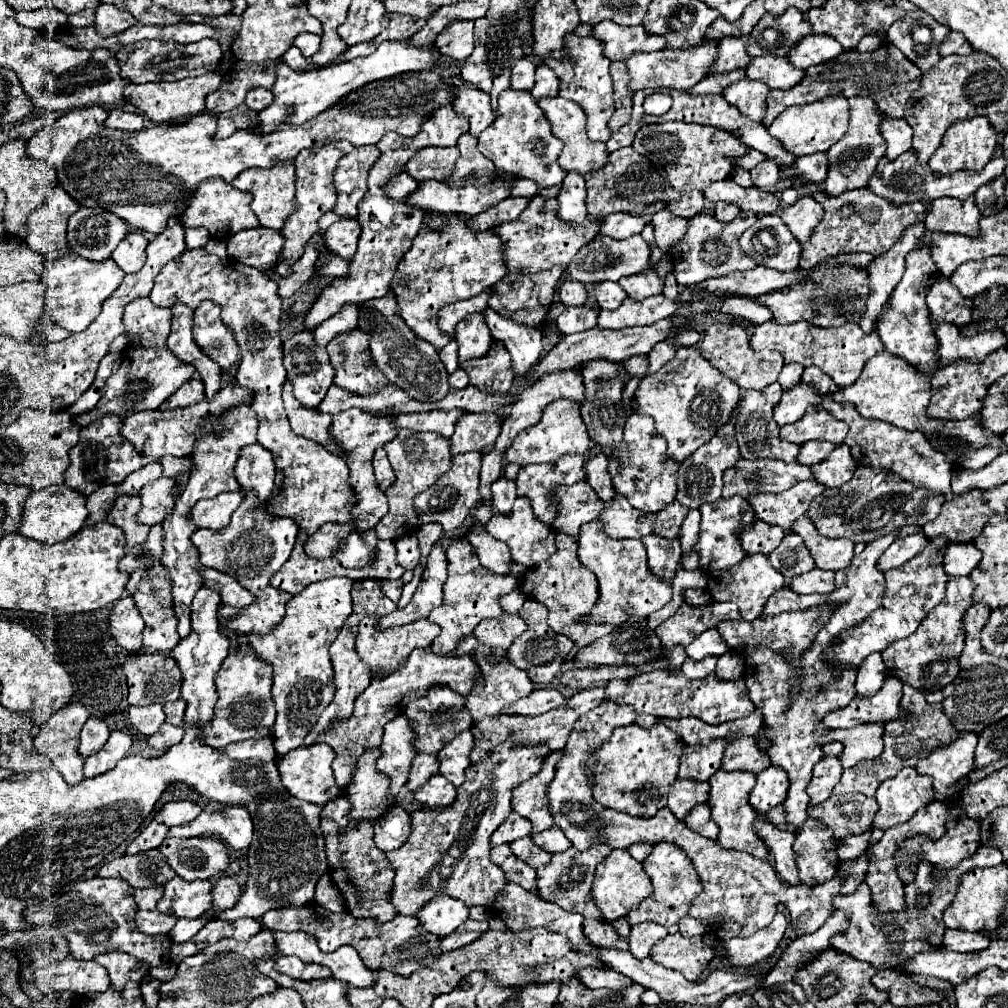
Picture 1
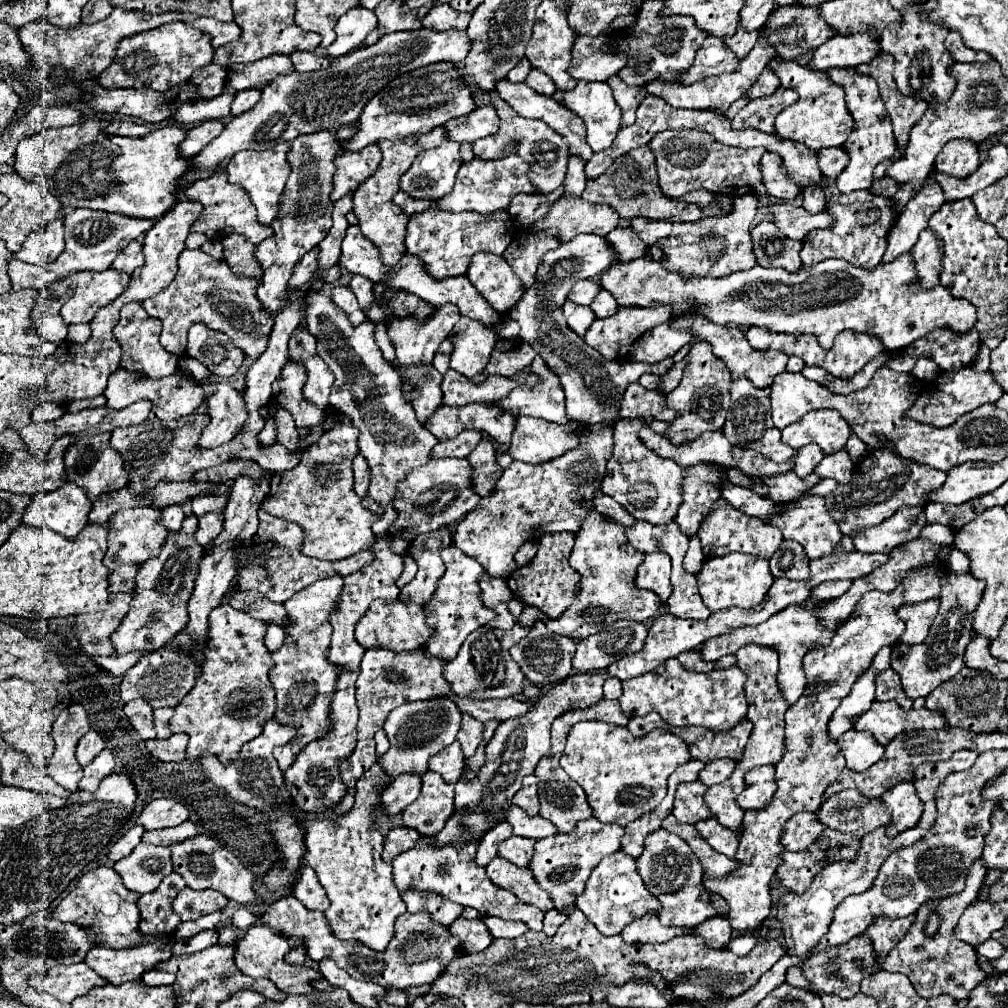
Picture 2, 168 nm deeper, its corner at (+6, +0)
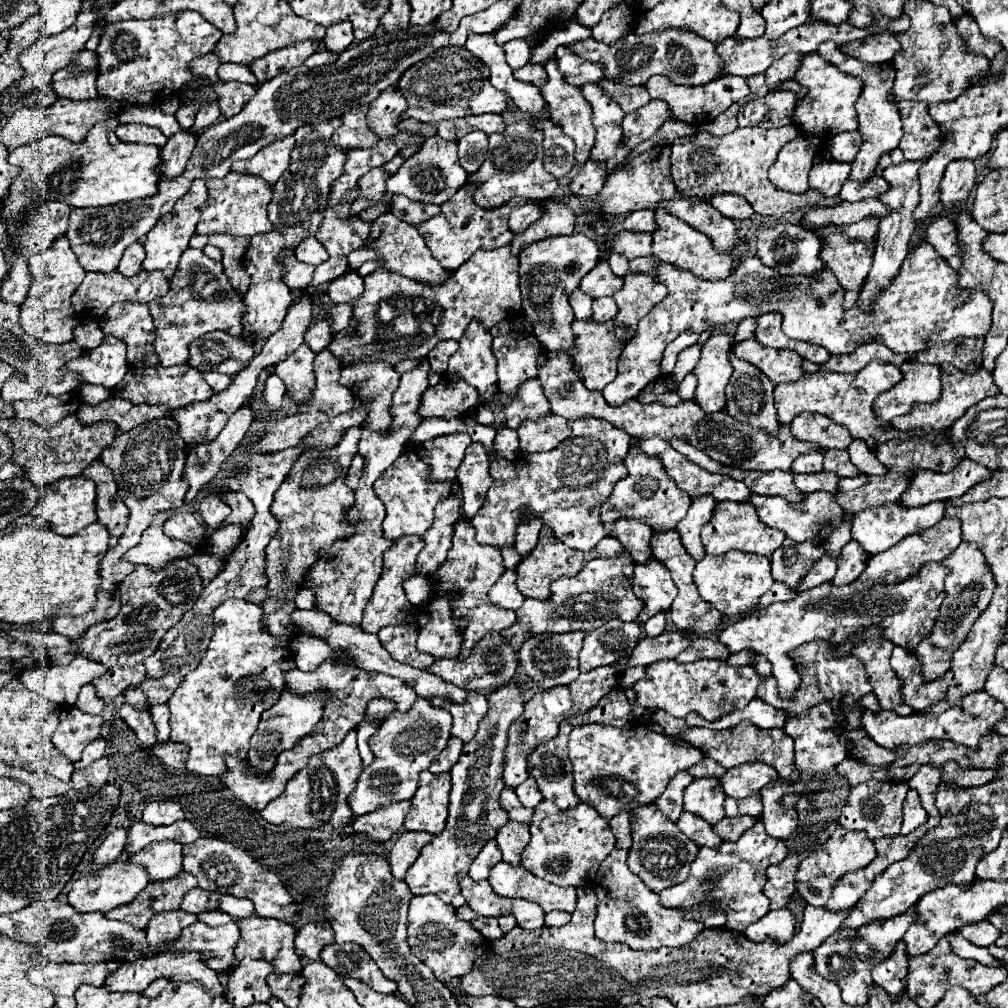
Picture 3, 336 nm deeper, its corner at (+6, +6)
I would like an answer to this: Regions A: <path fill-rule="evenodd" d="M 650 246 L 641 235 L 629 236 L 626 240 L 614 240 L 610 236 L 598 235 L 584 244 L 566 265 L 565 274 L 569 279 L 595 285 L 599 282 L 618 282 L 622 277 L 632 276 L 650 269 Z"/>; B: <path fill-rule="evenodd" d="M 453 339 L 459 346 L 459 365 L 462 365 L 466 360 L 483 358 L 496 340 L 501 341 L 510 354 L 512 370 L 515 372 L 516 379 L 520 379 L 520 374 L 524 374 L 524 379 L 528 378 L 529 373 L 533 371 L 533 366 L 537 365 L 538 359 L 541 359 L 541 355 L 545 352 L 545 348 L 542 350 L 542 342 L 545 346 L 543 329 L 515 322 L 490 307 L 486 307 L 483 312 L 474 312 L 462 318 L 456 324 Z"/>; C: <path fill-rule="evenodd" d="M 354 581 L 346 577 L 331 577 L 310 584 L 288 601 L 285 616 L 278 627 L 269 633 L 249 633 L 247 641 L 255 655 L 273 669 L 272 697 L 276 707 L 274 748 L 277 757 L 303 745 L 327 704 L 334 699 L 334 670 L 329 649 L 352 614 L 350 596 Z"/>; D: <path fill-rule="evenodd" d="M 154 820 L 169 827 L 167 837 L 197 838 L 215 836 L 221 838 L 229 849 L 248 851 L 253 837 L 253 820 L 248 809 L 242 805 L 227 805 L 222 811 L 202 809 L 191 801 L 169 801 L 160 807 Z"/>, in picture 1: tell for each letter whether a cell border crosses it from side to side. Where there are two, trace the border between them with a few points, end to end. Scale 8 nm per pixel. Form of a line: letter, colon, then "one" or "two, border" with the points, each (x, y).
A: one
B: two, border (480, 313), (483, 315), (483, 320), (490, 334), (496, 339)
C: one
D: two, border (202, 811), (189, 822), (169, 827)

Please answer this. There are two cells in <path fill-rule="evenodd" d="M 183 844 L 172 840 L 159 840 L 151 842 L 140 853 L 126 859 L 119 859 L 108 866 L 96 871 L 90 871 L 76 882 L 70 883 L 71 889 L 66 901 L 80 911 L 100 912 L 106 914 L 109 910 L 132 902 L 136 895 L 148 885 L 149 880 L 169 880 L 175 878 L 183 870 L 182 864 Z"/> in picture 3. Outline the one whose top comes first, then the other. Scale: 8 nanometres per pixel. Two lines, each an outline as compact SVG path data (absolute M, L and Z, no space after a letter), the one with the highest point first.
M172 840L151 842L127 860L146 867L150 880L169 880L183 870L183 844Z
M119 859L108 866L101 867L97 872L90 871L76 882L70 883L71 889L69 889L66 901L81 913L100 912L105 915L117 906L132 902L136 895L148 885L149 880L150 875L145 866Z

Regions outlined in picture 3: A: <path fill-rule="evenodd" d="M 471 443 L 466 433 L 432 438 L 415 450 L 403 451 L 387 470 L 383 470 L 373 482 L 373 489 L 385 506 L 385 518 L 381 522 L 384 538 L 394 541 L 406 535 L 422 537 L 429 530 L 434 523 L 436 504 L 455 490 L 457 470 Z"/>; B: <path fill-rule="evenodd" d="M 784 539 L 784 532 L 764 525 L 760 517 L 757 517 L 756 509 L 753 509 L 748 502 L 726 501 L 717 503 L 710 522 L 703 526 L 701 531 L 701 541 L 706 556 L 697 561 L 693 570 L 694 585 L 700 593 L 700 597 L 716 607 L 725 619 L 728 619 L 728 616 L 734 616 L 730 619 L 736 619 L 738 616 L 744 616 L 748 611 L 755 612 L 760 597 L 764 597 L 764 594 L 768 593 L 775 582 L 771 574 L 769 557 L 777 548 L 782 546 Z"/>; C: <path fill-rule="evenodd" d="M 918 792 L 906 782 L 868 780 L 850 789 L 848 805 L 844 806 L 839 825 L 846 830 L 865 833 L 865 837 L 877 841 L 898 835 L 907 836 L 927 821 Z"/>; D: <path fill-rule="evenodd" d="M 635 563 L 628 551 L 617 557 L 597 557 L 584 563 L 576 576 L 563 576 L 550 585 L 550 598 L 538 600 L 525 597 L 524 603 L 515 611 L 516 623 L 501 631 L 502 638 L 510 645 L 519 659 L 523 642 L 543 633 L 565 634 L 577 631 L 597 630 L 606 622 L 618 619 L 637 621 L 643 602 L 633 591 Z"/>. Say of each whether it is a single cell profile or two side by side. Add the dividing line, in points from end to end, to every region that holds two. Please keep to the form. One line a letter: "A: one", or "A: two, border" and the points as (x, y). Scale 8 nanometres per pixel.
A: two, border (415, 449), (416, 455), (428, 467), (427, 479), (430, 482), (451, 481), (454, 484)
B: two, border (706, 554), (721, 555), (730, 550), (740, 550), (768, 557)
C: two, border (910, 788), (905, 795), (902, 805), (901, 834)
D: one

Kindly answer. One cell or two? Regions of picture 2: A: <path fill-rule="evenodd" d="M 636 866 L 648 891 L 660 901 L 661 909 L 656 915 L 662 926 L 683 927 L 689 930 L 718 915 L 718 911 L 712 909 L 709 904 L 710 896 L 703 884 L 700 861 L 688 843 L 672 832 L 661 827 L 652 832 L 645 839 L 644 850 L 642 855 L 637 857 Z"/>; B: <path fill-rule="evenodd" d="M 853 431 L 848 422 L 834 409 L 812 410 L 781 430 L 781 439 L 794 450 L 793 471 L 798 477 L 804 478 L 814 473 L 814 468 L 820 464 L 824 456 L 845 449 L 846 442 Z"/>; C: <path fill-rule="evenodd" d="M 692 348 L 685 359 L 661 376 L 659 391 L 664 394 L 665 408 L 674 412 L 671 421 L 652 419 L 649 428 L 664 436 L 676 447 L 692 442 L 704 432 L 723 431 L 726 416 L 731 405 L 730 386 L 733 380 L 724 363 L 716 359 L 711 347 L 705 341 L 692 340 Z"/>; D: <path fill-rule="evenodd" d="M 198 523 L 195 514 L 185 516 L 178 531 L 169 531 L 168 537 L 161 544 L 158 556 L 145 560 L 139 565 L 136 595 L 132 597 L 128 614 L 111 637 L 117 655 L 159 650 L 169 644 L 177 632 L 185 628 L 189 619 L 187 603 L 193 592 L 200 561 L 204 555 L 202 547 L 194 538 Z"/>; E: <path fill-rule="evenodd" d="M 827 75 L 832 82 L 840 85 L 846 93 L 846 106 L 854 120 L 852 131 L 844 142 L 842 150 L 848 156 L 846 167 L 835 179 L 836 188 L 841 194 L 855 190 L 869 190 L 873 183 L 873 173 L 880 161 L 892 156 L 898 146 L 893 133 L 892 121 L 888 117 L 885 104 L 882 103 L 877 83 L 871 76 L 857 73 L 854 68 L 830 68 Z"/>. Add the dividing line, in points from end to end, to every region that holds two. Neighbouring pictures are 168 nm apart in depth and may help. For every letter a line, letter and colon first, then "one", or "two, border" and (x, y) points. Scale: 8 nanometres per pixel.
A: one
B: two, border (797, 451), (806, 443), (812, 442), (825, 454)
C: two, border (685, 359), (679, 382), (664, 394)
D: one
E: one

